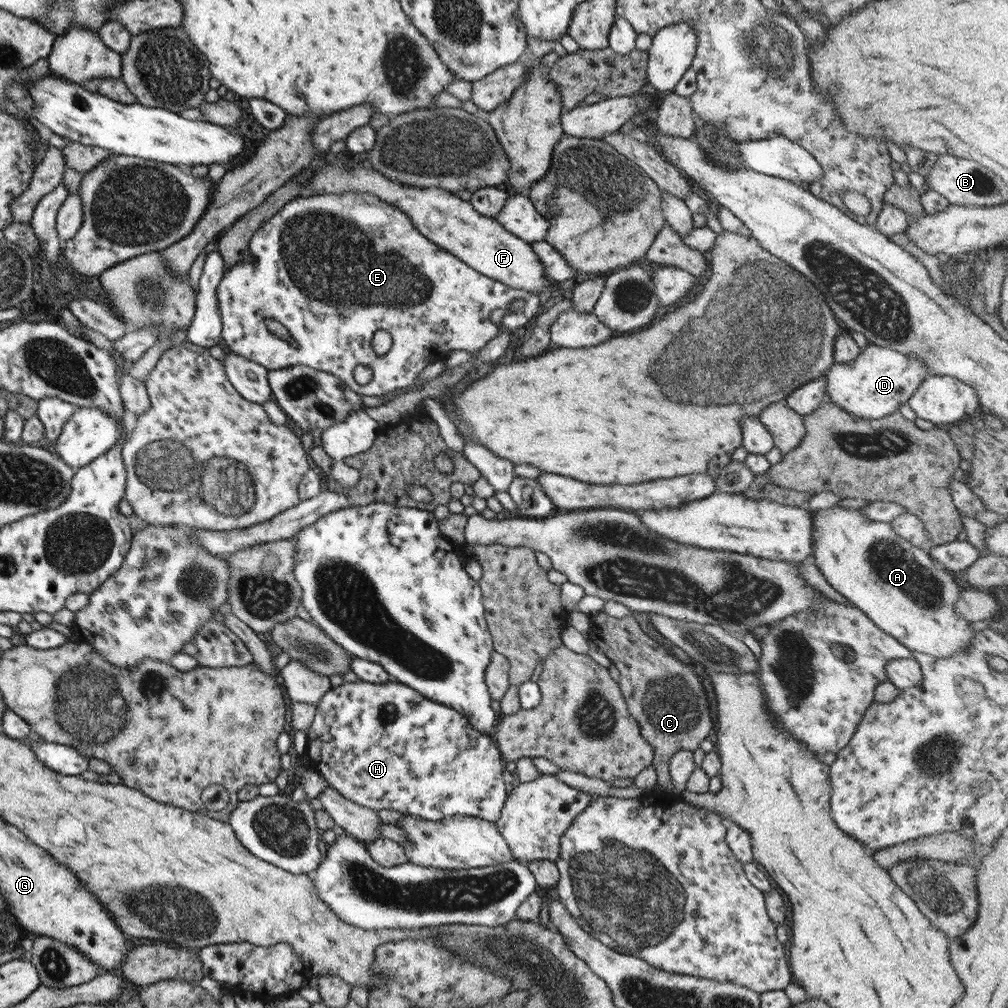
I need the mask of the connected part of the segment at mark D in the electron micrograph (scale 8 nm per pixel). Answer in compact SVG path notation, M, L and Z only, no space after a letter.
M869 342L854 360L849 363L834 363L827 370L826 400L833 400L837 407L857 417L879 419L907 404L928 375L927 364L918 357Z

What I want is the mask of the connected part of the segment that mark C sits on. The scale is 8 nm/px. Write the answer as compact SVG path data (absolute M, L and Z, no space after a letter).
M603 611L591 615L587 637L614 662L620 671L619 687L628 710L637 719L644 740L654 750L653 765L657 782L672 792L675 788L669 773L669 760L680 750L696 751L703 740L713 736L712 710L702 680L682 661L673 657L656 640L646 635L632 615L619 618Z

